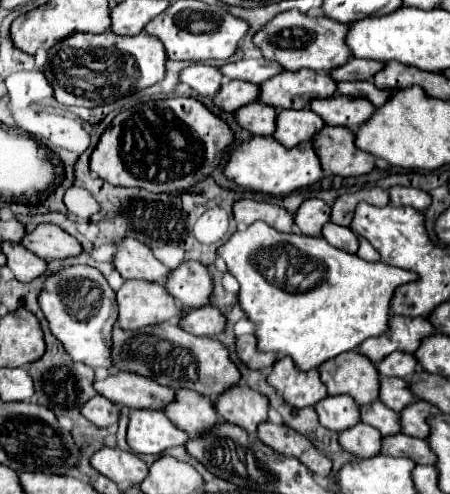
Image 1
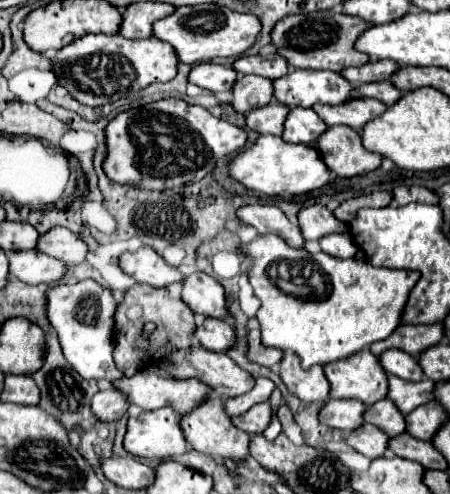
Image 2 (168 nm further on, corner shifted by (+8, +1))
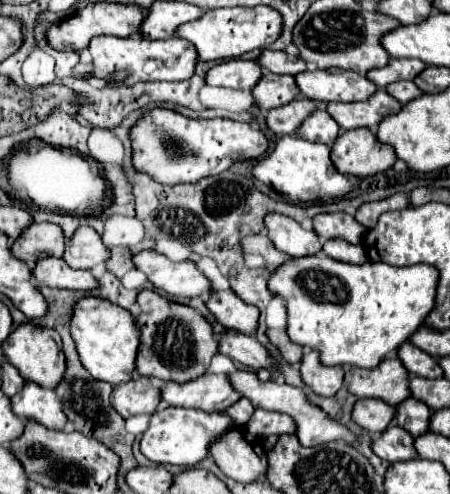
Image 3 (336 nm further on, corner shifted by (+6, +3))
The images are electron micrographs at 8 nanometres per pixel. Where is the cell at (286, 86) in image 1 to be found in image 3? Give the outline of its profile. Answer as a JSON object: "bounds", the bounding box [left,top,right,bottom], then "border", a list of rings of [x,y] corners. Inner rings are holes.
{"bounds":[296,68,378,102],"border":[[[342,68],[306,70],[296,76],[302,96],[318,102],[368,100],[378,88],[364,74]]]}

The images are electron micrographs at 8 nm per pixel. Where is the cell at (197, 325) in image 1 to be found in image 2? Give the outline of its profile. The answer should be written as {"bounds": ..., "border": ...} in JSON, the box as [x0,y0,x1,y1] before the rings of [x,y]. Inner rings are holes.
{"bounds":[194,318,236,352],"border":[[[204,318],[204,324],[196,326],[194,338],[212,352],[224,352],[236,342],[234,328],[220,318]]]}

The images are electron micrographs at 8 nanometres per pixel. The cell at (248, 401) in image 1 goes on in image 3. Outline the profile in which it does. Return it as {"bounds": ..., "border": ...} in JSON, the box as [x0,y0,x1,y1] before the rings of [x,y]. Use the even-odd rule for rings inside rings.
{"bounds":[246,410,296,436],"border":[[[254,410],[252,418],[246,424],[246,430],[254,436],[282,436],[282,434],[296,434],[296,422],[288,414],[270,412],[270,410]]]}

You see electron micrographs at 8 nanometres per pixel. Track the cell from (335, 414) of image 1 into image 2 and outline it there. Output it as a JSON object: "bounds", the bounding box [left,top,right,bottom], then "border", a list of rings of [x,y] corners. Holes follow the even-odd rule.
{"bounds":[320,400,364,434],"border":[[[326,400],[320,410],[320,422],[330,428],[338,428],[344,434],[350,434],[354,428],[358,428],[364,412],[364,404],[360,400]]]}

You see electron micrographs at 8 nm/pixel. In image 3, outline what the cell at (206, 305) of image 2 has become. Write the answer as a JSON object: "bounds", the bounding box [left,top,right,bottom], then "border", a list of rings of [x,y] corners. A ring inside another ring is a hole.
{"bounds":[206,290,260,334],"border":[[[214,290],[206,306],[224,328],[232,328],[238,334],[256,334],[260,310],[242,302],[232,290]]]}

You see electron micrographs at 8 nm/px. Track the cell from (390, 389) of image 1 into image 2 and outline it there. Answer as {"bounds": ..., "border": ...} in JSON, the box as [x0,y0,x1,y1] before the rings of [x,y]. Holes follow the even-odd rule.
{"bounds":[388,376,434,414],"border":[[[388,376],[388,400],[392,400],[402,414],[408,414],[414,408],[434,400],[432,388],[434,388],[432,380],[408,382],[398,376]]]}

